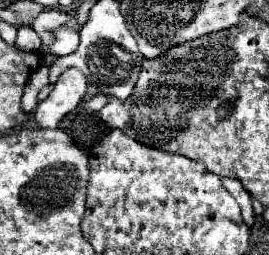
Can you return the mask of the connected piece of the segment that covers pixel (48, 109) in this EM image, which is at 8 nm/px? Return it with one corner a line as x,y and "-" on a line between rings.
68,68
52,88
48,98
38,104
34,114
36,124
40,128
56,128
62,116
78,106
78,102
86,94
86,88
86,76
76,68

